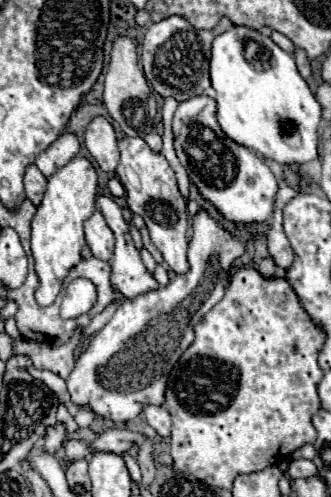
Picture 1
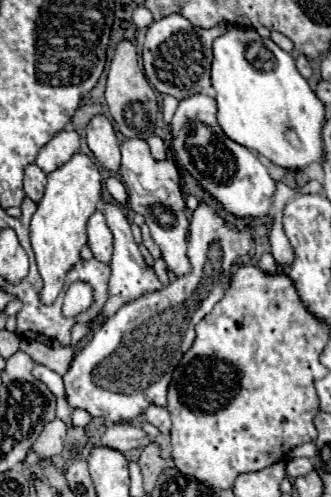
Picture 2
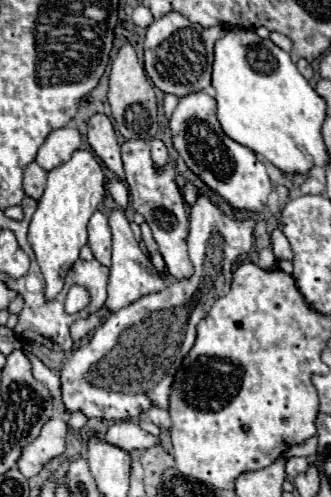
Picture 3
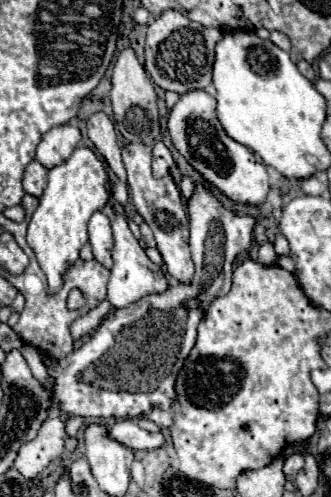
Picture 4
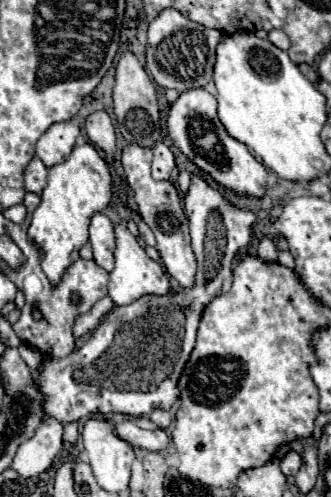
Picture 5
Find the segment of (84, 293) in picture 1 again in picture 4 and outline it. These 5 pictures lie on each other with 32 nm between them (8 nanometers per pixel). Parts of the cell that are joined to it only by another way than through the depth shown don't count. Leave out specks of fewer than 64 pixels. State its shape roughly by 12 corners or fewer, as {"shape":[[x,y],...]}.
{"shape":[[78,288],[68,294],[68,310],[78,310],[86,304]]}

